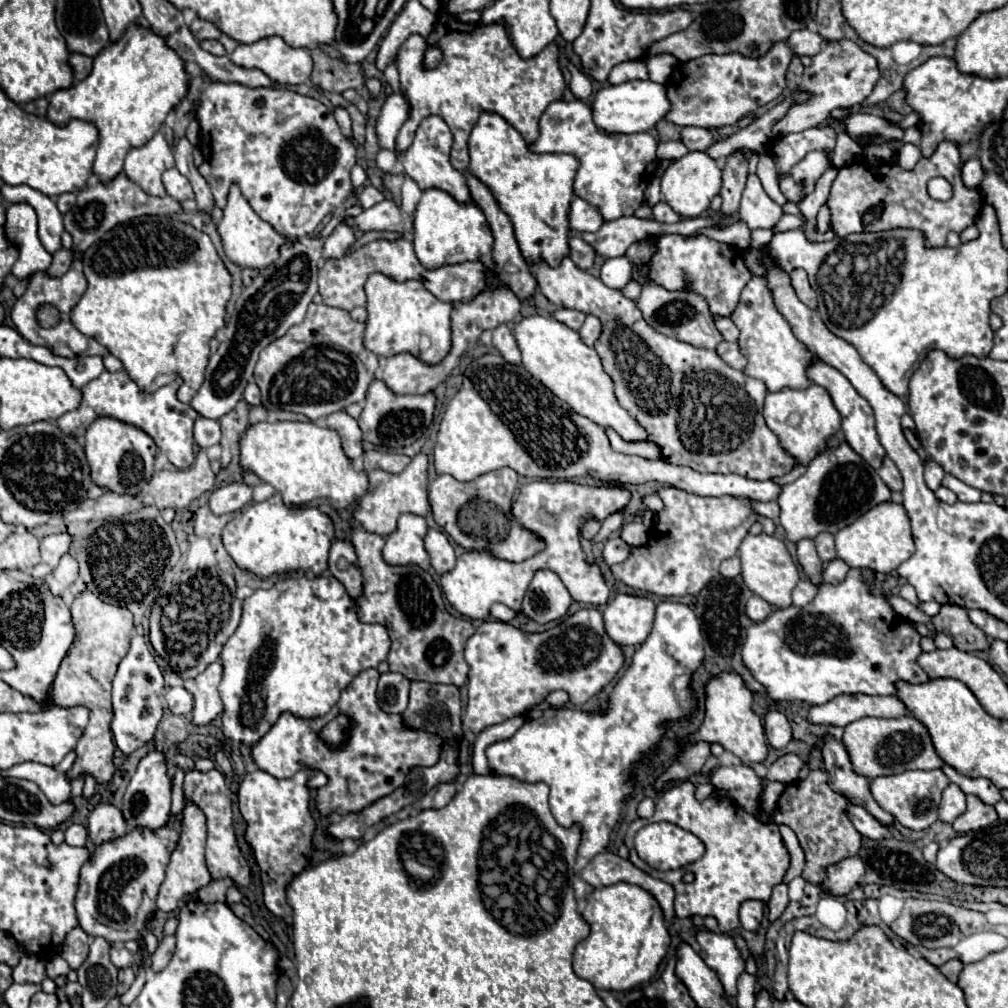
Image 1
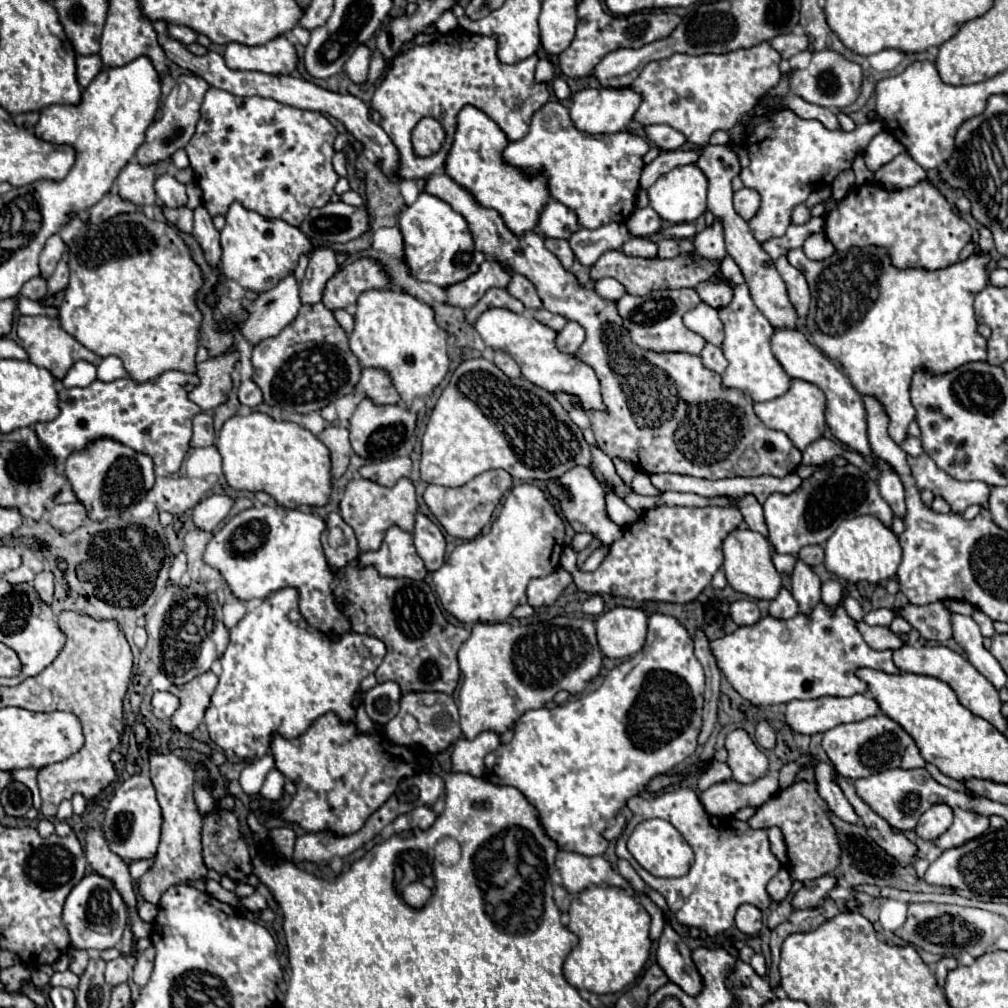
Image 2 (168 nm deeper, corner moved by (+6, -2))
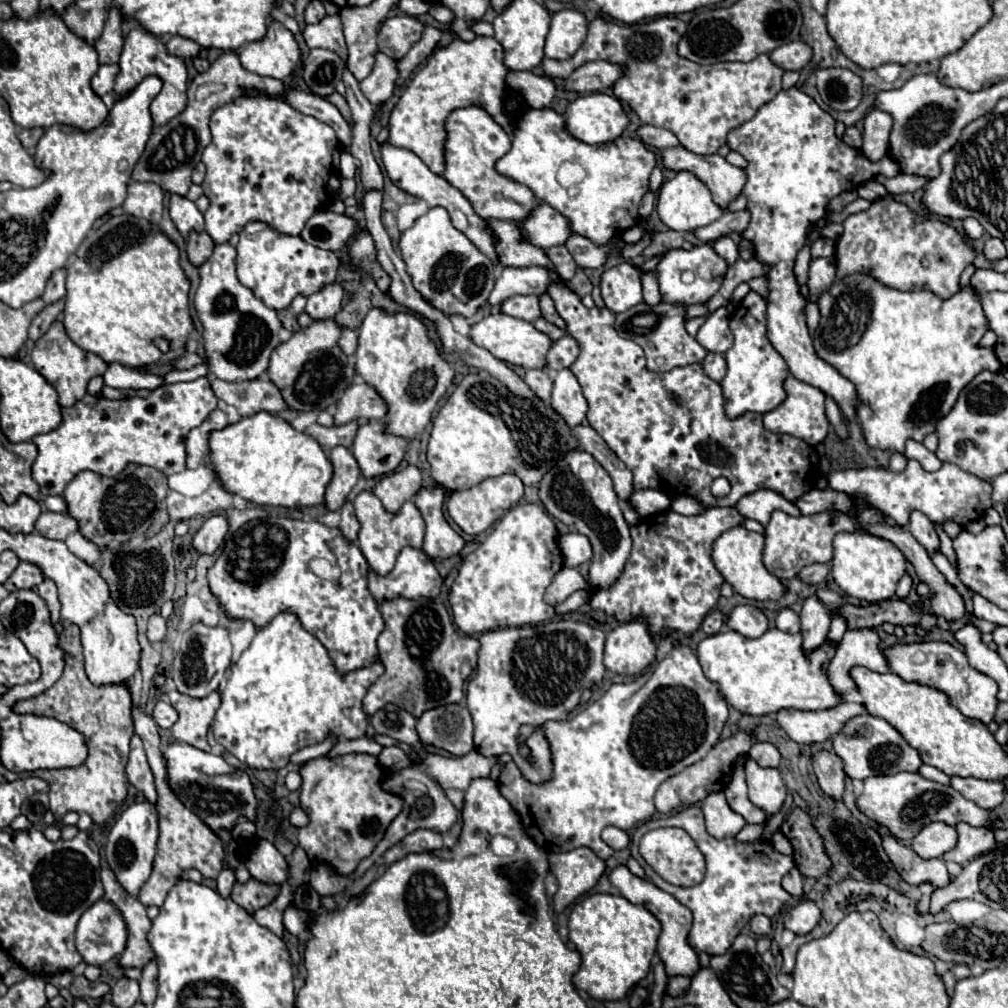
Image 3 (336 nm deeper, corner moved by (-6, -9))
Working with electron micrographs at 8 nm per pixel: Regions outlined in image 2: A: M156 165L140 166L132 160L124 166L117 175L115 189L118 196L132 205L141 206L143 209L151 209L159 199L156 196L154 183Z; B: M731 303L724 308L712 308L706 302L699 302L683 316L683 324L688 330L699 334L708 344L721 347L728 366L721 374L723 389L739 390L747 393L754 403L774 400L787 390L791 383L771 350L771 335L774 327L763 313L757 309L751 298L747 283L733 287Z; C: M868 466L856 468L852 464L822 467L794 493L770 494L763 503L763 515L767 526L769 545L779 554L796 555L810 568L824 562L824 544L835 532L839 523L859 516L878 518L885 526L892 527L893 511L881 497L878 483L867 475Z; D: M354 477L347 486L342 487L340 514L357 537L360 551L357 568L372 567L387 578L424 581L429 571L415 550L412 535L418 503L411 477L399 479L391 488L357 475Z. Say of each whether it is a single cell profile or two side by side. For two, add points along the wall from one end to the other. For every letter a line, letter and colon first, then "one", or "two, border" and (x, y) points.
A: one
B: two, border (718, 309), (717, 315), (723, 326), (723, 338), (720, 346)
C: two, border (823, 545), (805, 545), (796, 555)
D: two, border (411, 533), (397, 525), (391, 525), (384, 533), (381, 543), (376, 550), (360, 553)

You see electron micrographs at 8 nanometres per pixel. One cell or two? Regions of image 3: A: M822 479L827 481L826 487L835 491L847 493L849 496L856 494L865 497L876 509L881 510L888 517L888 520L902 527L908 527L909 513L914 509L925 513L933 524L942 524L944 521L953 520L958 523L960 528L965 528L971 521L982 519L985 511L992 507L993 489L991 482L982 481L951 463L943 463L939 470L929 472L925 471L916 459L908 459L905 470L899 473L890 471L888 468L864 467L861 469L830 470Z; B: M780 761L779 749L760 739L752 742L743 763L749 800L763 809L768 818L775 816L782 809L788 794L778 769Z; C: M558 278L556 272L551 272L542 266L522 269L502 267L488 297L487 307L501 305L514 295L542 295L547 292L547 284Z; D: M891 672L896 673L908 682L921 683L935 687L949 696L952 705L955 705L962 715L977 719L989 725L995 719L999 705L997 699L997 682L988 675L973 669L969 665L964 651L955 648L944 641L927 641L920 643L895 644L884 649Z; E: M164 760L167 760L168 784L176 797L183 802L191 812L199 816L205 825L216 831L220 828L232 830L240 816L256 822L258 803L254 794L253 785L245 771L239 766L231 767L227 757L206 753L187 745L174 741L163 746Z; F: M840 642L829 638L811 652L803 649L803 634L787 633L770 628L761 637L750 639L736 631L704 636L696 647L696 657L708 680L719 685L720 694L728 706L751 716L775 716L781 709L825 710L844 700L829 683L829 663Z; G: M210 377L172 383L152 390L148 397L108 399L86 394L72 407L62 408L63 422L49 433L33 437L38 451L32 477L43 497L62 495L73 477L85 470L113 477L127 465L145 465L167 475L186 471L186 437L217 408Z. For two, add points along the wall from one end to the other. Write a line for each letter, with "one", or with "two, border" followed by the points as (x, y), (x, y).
A: one
B: two, border (747, 758), (753, 758), (762, 766), (777, 768)
C: one
D: one
E: one
F: one
G: one

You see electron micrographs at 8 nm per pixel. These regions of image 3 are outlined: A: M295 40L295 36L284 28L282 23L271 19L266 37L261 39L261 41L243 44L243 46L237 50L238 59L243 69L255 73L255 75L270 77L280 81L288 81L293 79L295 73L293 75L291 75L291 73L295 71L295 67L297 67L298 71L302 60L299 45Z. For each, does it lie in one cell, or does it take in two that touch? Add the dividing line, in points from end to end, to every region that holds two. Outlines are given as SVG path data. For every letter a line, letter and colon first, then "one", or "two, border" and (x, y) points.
A: one

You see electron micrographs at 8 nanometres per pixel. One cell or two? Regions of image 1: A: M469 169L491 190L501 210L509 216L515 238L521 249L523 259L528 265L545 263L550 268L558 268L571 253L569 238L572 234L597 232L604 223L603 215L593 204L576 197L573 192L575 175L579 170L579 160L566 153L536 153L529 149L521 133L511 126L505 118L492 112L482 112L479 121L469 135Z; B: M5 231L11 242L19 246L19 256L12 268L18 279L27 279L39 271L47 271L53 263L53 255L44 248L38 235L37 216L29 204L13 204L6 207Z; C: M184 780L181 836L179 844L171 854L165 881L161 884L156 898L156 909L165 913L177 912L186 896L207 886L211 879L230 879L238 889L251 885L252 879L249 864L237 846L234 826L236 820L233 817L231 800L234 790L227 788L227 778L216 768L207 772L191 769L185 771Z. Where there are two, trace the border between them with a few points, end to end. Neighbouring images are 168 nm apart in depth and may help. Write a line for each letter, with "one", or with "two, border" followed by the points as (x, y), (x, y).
A: two, border (575, 196), (570, 202), (568, 210), (568, 224), (573, 233)
B: one
C: two, border (184, 803), (192, 803), (204, 815), (205, 865), (212, 878)

